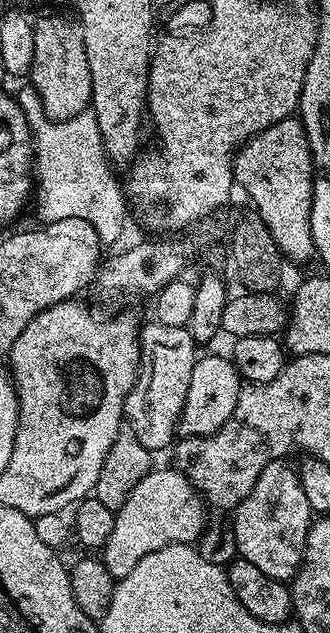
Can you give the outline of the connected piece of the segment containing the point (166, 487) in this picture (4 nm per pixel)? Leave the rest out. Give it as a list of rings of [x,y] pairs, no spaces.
[[[176,468],[170,470],[151,469],[132,488],[128,500],[118,509],[112,524],[112,536],[102,545],[100,557],[113,578],[128,576],[148,552],[156,552],[174,542],[194,544],[204,533],[202,525],[206,514],[202,511],[203,499],[184,474]]]

